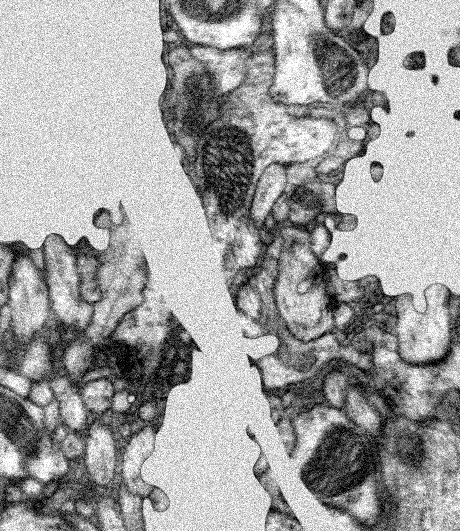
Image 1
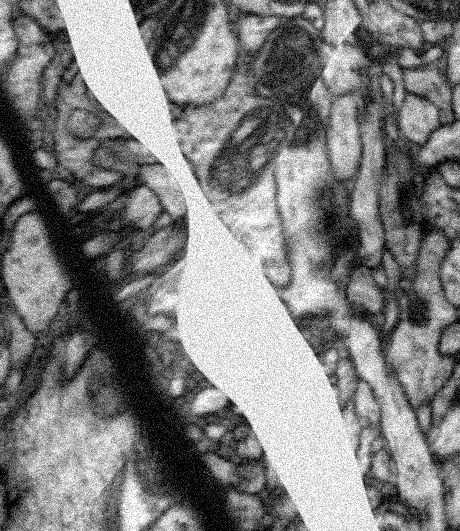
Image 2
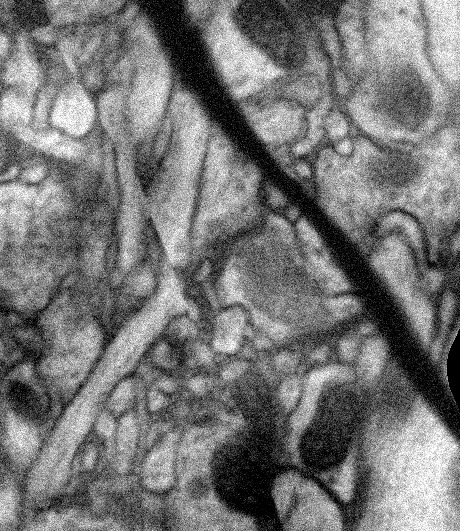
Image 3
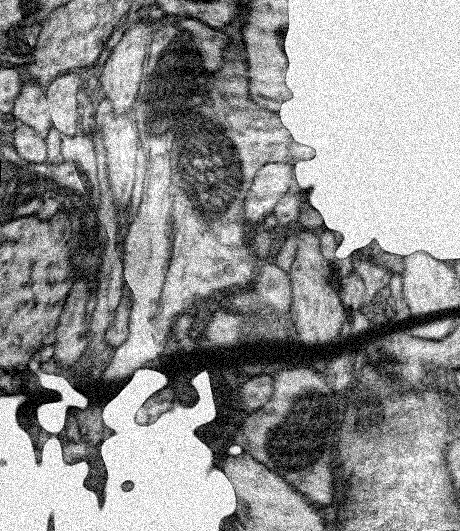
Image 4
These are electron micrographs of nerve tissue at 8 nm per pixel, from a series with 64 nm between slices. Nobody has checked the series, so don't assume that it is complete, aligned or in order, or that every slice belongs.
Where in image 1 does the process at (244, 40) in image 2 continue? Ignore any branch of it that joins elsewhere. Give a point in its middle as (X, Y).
(225, 64)

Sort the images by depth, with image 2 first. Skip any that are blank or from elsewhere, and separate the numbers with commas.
2, 3, 4, 1

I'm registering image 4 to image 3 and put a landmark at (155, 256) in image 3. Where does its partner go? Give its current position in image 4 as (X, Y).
(127, 302)

